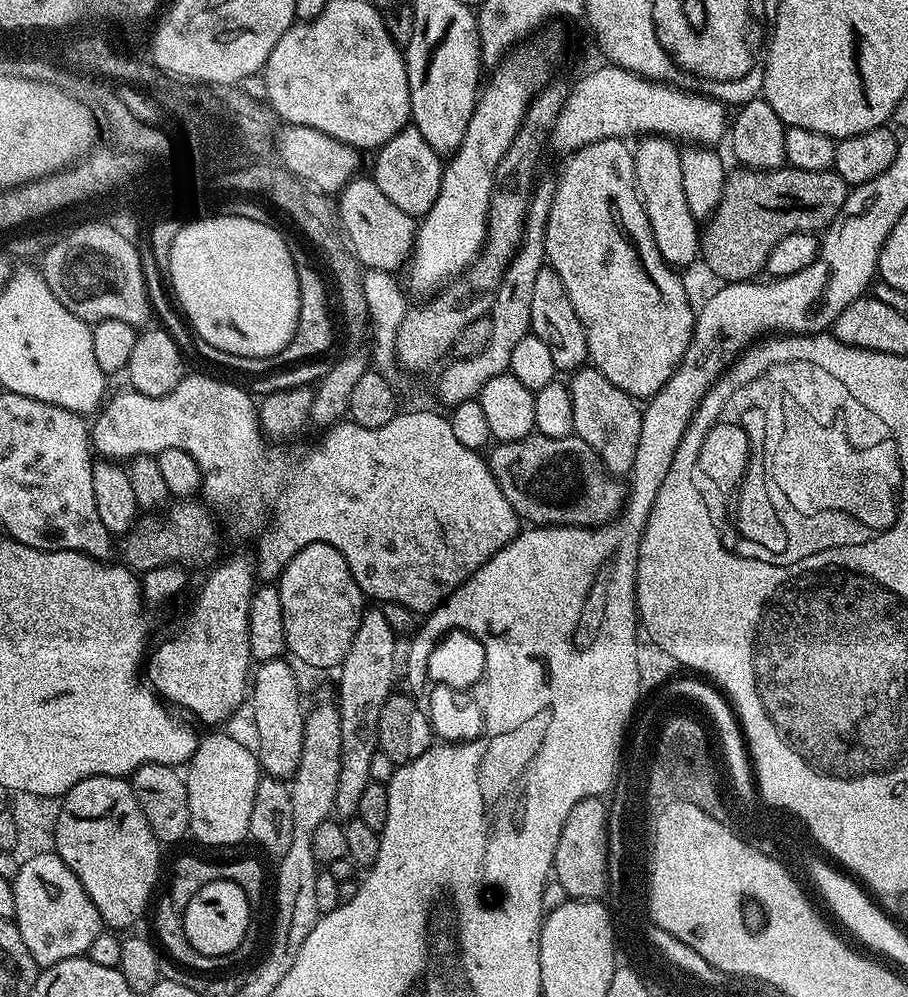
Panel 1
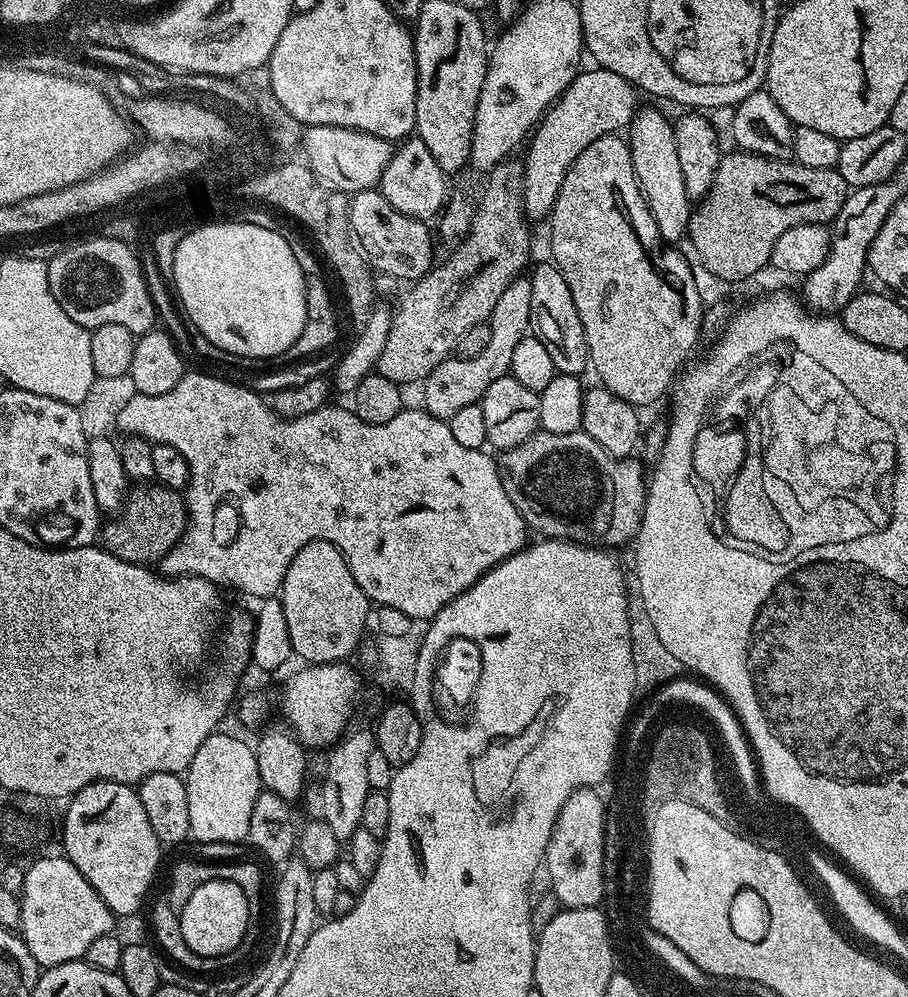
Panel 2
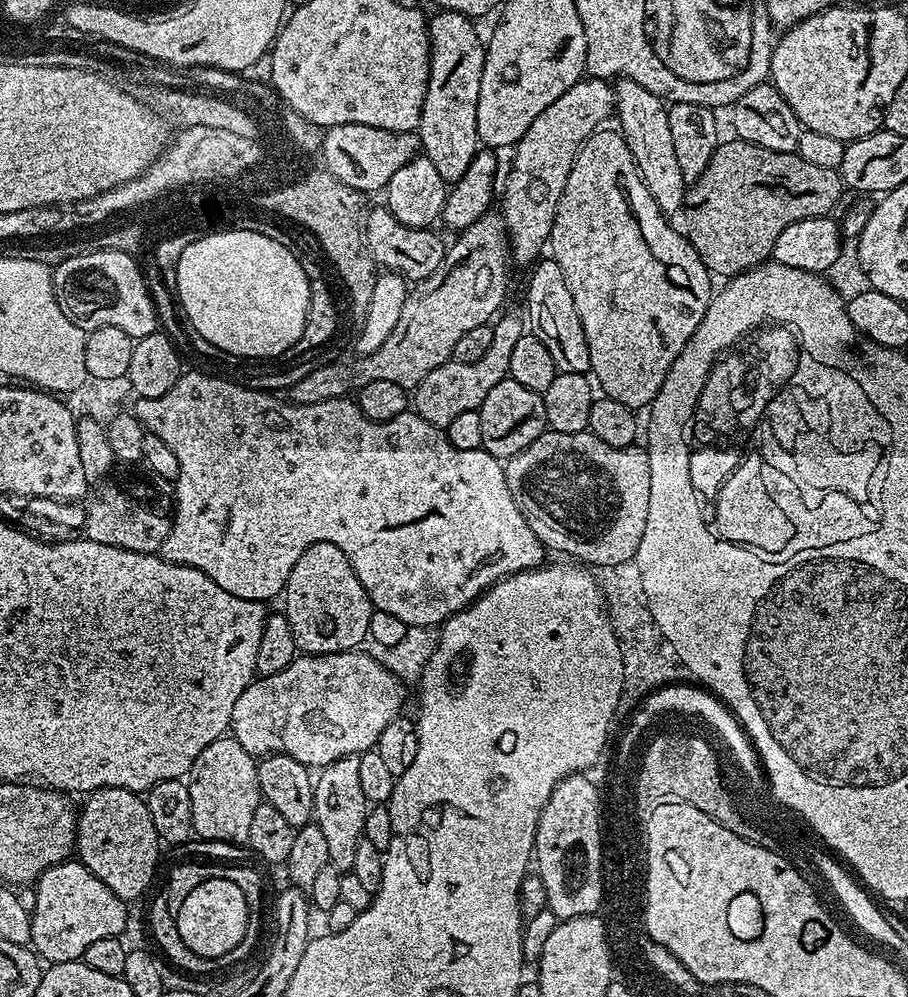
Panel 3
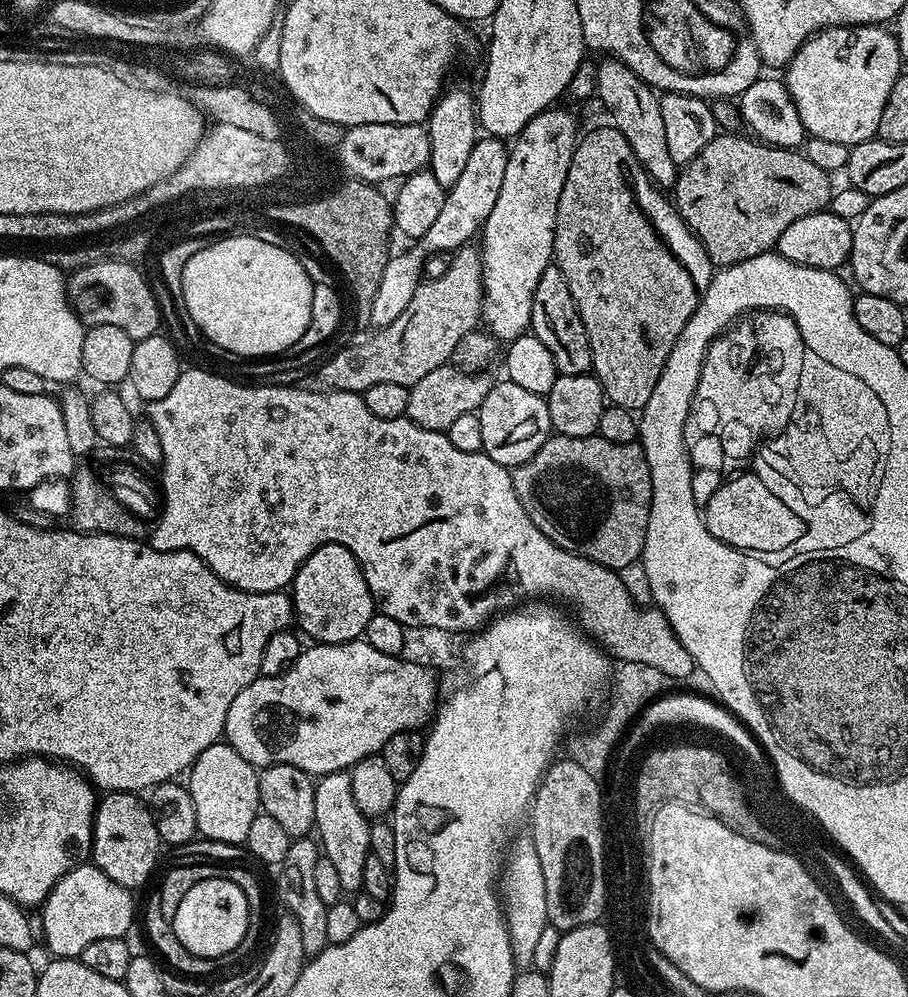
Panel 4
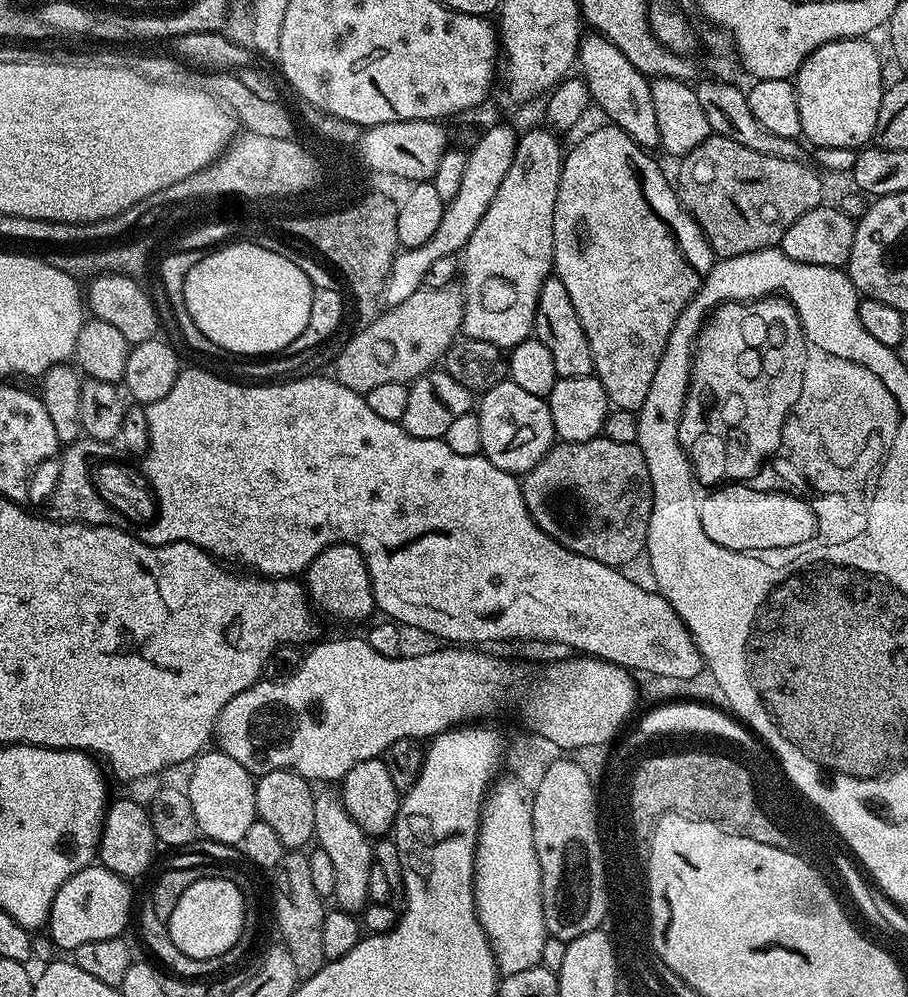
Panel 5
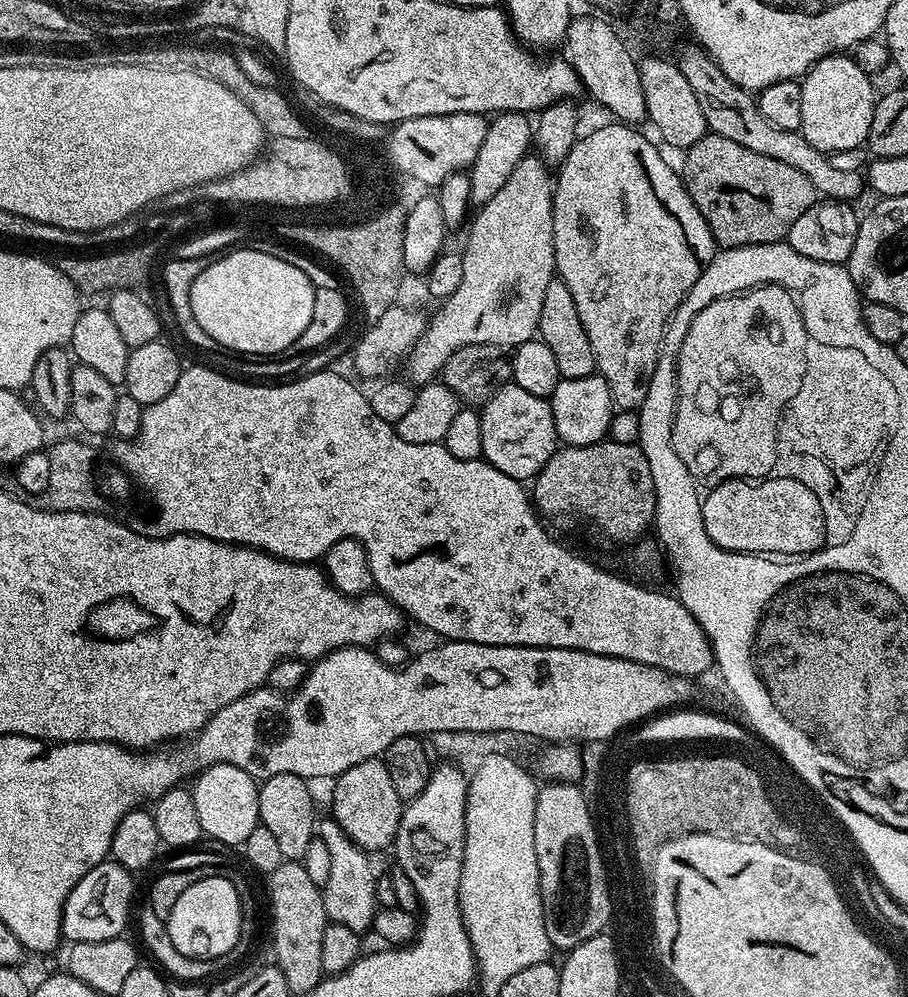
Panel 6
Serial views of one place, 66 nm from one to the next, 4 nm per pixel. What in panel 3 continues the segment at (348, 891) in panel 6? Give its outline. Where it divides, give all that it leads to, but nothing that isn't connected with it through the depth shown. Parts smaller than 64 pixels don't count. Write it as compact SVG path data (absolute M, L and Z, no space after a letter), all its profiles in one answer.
M354 755L338 758L338 762L330 762L319 769L312 786L314 822L326 837L331 863L341 870L351 870L354 866L354 854L358 851L358 842L364 839L366 814L370 807L370 801L366 794L362 794L362 785L358 779L359 761L359 755Z

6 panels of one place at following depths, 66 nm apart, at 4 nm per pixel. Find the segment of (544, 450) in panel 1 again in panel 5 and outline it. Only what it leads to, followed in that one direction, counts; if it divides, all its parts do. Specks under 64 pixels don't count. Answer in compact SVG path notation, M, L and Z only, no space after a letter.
M602 434L586 442L553 443L552 449L541 458L538 466L523 473L520 489L526 510L530 510L537 526L574 554L582 554L611 568L621 569L624 563L647 549L654 498L650 466L646 466L646 458L636 443L610 442L610 438Z

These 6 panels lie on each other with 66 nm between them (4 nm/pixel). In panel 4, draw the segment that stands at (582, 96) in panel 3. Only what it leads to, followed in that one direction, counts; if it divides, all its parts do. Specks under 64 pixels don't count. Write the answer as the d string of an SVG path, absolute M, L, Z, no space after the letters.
M550 107L530 118L511 141L502 191L482 229L484 244L479 249L484 305L480 314L500 342L511 342L529 331L538 278L554 260L558 198L562 186L566 186L566 174L578 143L576 116L560 107Z

